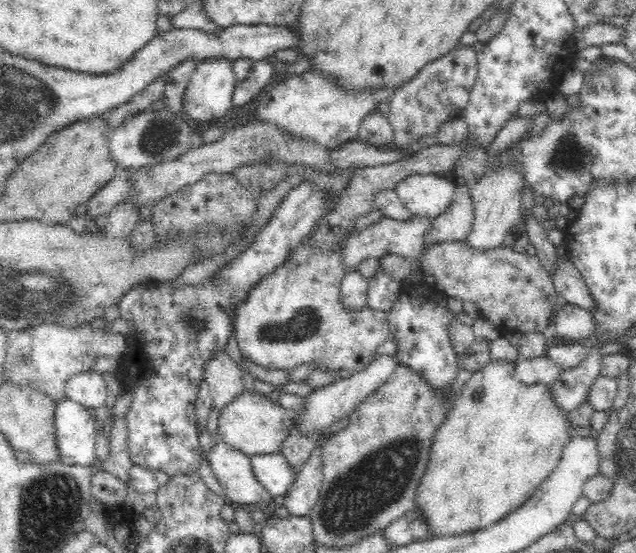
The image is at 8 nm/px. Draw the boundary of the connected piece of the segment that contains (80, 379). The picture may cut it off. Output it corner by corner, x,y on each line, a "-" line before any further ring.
94,370
79,372
71,376
65,384
65,395
89,410
103,406
108,398
106,383
102,375

